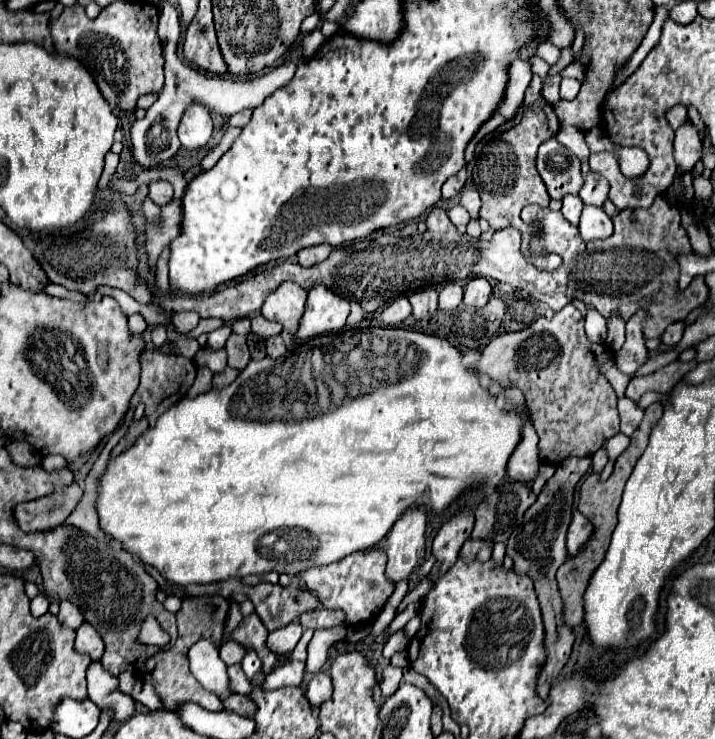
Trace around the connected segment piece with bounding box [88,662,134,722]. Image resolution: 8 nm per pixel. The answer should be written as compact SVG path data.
M92 662L88 668L88 698L94 700L100 710L112 710L112 722L126 722L134 714L134 700L118 690L118 678L108 674L98 662Z

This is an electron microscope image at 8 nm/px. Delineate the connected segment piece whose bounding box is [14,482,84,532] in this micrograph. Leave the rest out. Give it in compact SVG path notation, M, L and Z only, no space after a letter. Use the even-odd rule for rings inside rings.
M74 482L66 486L62 492L54 492L50 496L42 496L30 502L22 502L14 508L16 522L24 532L32 530L46 530L62 524L70 512L78 506L82 498L80 486Z

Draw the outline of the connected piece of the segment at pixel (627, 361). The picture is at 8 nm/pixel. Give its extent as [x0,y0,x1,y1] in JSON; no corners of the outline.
[616,308,648,376]

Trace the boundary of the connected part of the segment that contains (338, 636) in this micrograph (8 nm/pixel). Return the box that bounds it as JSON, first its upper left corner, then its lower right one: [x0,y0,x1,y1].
[305,626,346,673]

